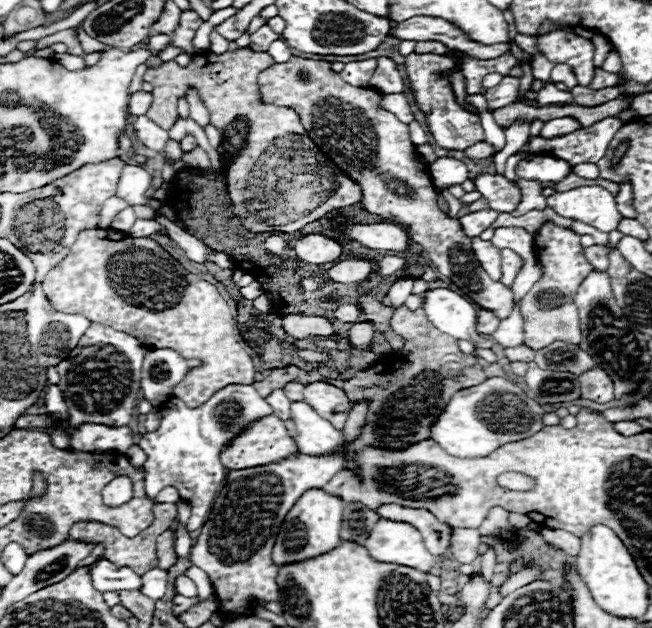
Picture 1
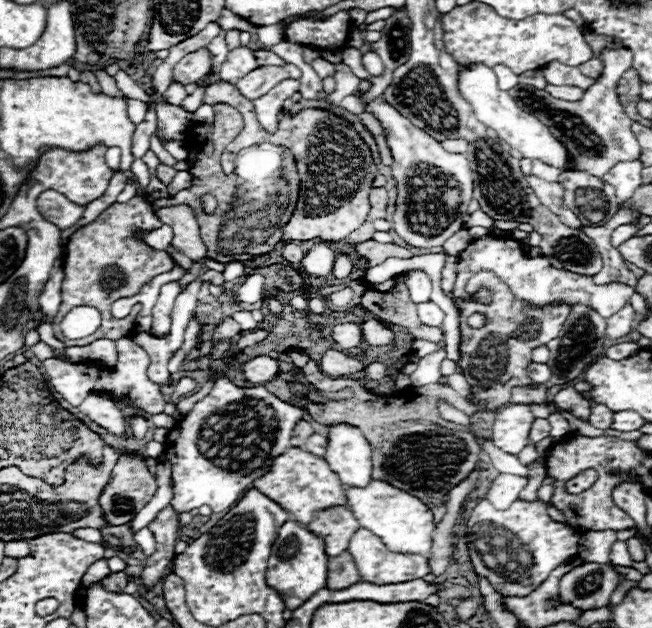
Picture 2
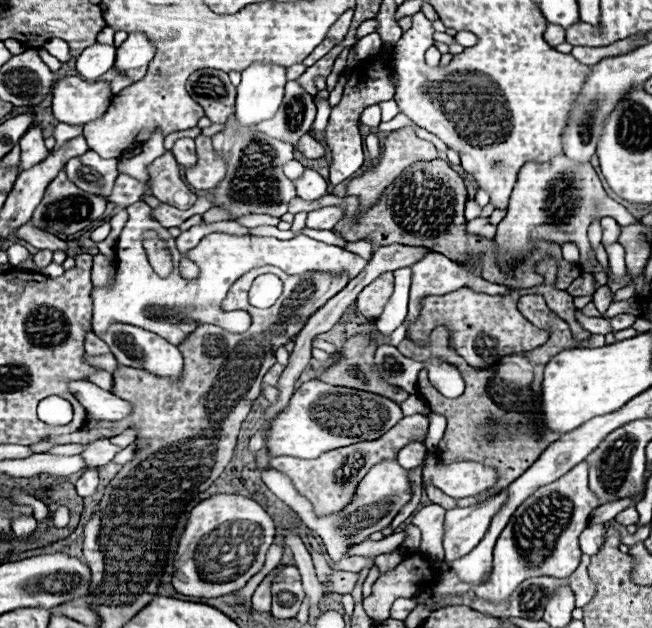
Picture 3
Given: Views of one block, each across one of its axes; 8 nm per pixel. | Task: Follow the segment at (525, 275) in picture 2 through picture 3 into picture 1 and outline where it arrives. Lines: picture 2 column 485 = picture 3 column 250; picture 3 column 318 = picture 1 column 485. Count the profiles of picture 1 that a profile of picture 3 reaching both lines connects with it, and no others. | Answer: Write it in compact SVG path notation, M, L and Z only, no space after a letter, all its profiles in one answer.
M472 238L472 248L474 248L476 260L488 272L488 276L492 280L500 280L502 278L500 250L496 246L492 246L492 242L486 242L486 240L480 240L480 238Z

